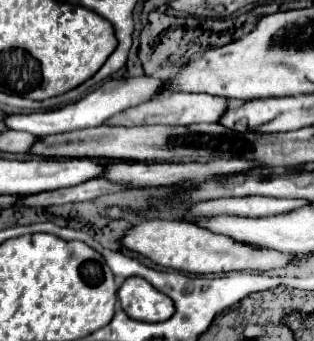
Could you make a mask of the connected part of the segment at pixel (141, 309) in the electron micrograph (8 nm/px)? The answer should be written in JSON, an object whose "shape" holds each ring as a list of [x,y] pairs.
{"shape":[[[128,277],[118,289],[118,299],[128,317],[138,321],[160,323],[174,315],[172,299],[140,277]]]}

